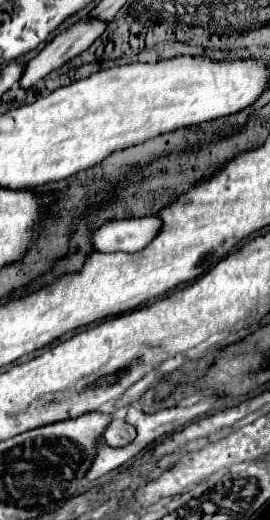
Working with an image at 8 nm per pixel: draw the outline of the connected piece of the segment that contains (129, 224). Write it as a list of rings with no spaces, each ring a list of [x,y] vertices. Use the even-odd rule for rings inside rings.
[[[131,218],[113,220],[101,226],[93,236],[93,246],[101,252],[141,252],[161,232],[159,218]]]

